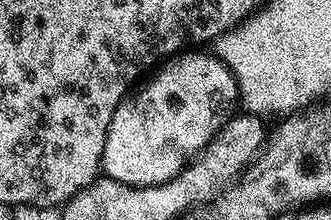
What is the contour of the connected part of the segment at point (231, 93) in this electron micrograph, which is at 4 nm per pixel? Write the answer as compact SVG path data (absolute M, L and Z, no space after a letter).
M185 49L161 62L159 64L156 76L141 89L140 92L129 94L120 104L118 109L114 109L114 117L110 117L110 129L106 133L106 145L104 146L104 161L102 171L107 178L125 183L131 187L157 187L175 178L180 174L193 159L199 156L200 152L212 142L213 138L219 134L221 128L228 122L230 116L237 110L238 100L240 98L240 89L236 84L236 78L232 75L232 71L224 62L214 53L208 55L204 49Z

